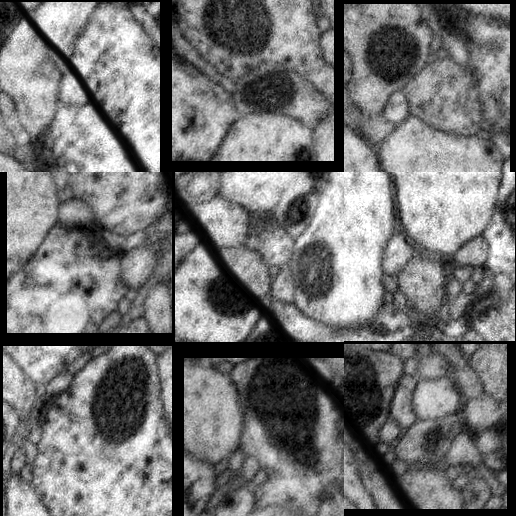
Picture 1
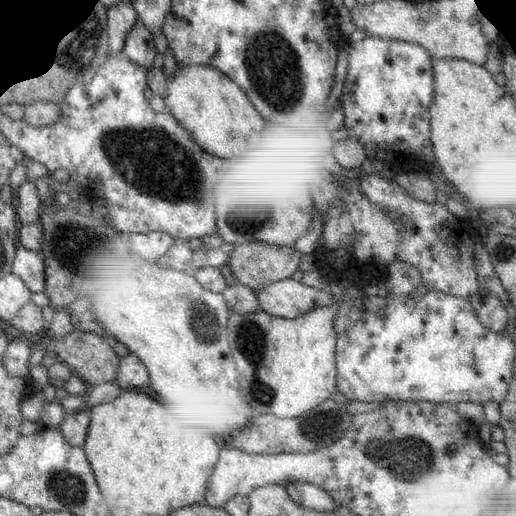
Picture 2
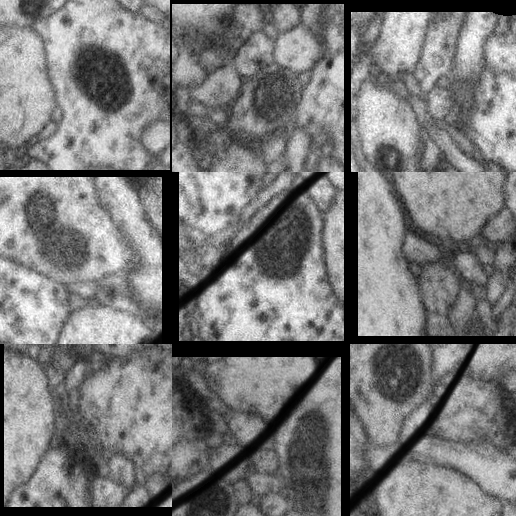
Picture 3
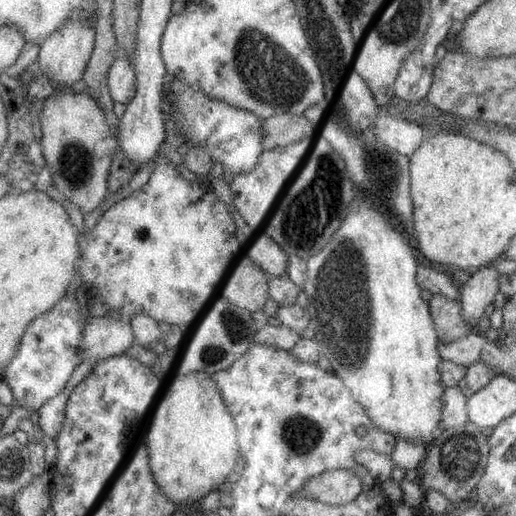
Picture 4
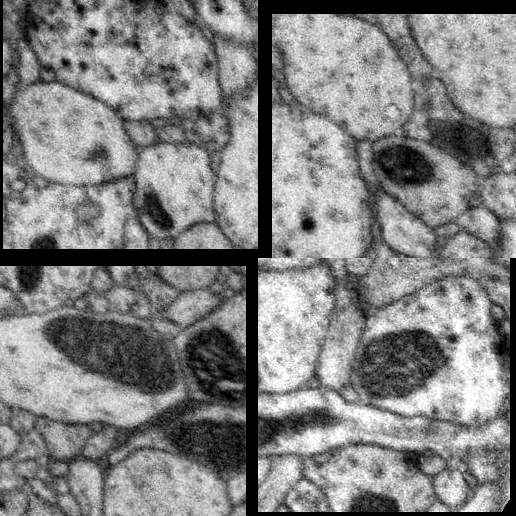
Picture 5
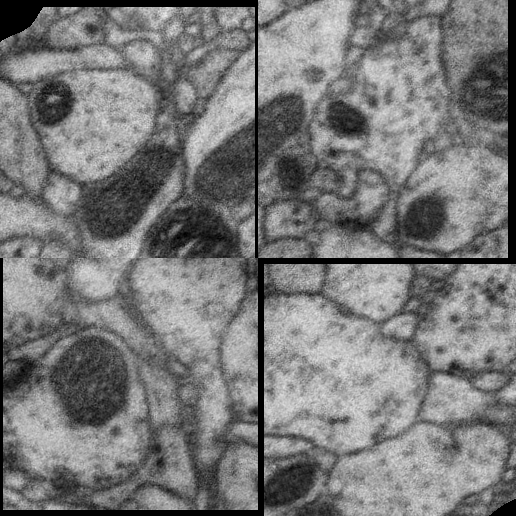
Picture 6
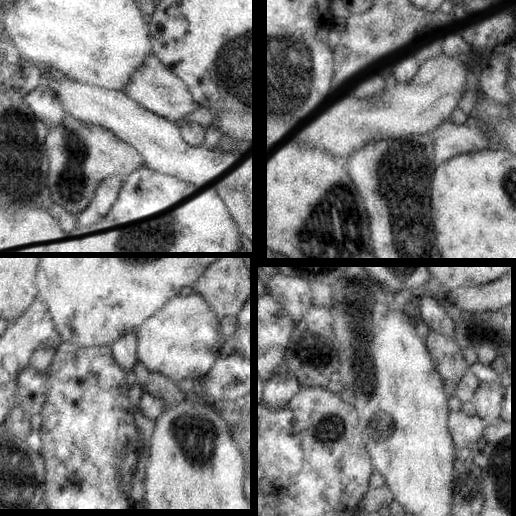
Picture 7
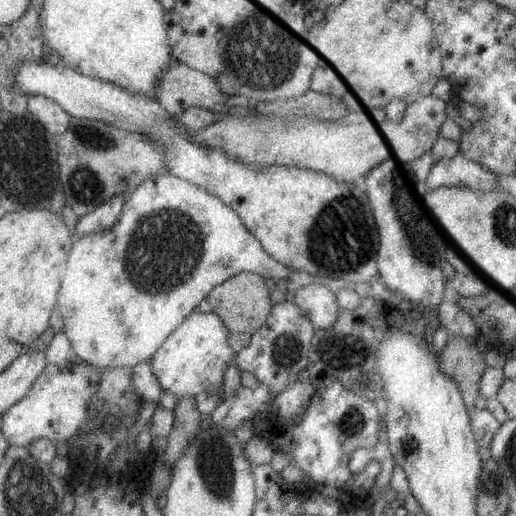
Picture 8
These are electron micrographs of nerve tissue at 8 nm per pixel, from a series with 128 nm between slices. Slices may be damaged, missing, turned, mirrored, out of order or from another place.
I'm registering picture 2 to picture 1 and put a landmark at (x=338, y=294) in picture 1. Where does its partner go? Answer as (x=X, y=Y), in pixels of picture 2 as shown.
(x=169, y=310)

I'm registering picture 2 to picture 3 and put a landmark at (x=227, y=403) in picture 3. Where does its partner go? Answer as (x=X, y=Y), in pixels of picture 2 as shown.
(x=308, y=306)

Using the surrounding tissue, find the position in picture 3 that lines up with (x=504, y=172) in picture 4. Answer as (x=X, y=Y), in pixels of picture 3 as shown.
(x=484, y=498)

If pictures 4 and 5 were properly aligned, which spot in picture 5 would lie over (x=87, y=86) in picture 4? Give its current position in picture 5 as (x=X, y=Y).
(x=478, y=213)

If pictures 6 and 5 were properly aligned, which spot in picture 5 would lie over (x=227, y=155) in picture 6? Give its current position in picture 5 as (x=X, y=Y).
(x=118, y=374)

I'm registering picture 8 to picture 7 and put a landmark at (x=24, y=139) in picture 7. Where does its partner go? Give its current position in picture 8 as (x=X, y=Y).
(x=32, y=136)

